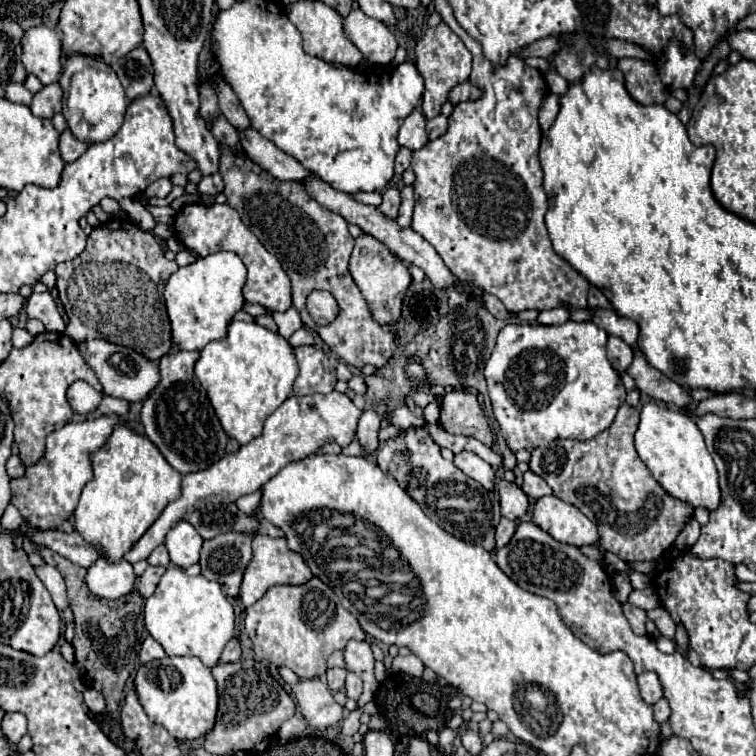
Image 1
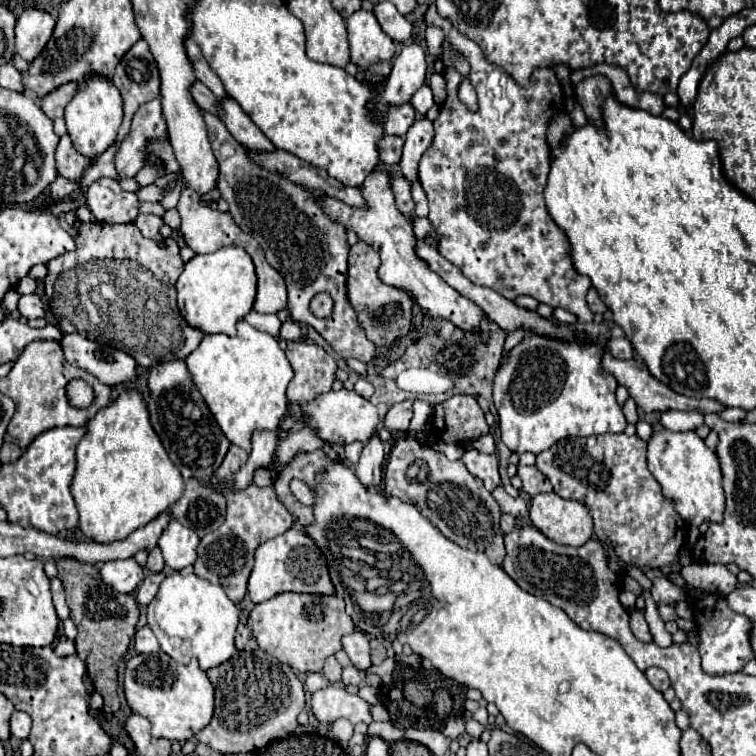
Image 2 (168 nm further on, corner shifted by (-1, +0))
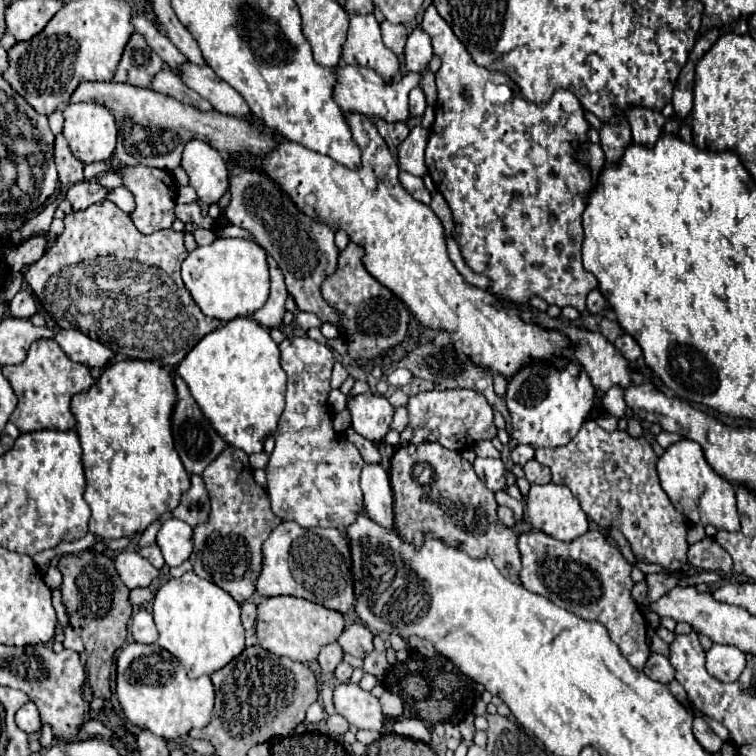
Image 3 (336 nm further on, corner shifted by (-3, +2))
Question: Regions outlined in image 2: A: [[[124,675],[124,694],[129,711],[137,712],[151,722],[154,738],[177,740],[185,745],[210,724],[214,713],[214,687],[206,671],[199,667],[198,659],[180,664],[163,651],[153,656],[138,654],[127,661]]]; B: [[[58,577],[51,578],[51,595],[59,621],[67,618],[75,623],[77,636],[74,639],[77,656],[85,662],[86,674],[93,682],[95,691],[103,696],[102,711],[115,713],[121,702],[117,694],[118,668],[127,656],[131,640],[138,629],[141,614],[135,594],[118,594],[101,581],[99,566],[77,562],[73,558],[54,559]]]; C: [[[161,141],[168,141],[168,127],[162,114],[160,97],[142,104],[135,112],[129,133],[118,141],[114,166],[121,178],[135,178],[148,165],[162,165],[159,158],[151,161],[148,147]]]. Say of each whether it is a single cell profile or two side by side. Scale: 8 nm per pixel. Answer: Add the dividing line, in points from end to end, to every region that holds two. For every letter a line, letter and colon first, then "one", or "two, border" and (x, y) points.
A: one
B: two, border (57, 577), (63, 586), (70, 616)
C: one

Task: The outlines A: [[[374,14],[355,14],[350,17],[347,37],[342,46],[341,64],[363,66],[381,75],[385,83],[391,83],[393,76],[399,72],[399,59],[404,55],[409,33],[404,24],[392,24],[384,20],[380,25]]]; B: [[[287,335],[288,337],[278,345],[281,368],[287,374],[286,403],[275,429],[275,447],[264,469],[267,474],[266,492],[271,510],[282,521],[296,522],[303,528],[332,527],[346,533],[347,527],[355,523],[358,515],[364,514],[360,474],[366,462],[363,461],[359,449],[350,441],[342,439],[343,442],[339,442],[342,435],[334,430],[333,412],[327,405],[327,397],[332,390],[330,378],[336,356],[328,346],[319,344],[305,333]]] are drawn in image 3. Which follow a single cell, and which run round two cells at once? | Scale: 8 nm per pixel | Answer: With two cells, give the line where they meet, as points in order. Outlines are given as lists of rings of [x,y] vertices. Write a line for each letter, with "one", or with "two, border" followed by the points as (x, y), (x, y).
A: two, border (380, 25), (379, 29), (383, 43), (397, 55)
B: one

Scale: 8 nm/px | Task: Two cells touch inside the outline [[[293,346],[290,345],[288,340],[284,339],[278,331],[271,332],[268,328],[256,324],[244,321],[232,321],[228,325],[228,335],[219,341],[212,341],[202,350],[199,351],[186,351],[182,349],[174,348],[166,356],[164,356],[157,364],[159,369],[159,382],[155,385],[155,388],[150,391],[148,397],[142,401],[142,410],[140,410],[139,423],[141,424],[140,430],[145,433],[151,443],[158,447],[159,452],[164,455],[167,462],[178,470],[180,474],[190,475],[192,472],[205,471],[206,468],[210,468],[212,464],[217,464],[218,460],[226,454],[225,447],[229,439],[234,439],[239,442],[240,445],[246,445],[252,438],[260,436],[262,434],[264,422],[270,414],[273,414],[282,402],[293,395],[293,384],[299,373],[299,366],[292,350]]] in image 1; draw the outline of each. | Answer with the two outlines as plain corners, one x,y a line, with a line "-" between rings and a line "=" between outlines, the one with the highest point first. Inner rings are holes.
232,321
226,338
212,341
199,350
194,373
229,439
246,445
252,438
260,436
266,418
293,395
299,366
292,348
278,331
271,332
255,321
=
174,348
157,364
159,382
142,401
139,423
151,443
158,447
167,462
180,474
205,471
226,454
225,447
229,436
224,432
206,391
200,385
194,365
199,351
186,351

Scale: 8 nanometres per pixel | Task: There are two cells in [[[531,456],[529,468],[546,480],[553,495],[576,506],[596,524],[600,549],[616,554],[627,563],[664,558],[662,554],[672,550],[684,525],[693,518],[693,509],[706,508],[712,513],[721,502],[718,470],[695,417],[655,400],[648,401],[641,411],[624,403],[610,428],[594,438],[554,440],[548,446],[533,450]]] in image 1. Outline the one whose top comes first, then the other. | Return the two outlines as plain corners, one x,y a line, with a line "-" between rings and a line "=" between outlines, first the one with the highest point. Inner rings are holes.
651,400
639,411
639,418
635,432
636,452
654,480
670,496
690,504
693,509
706,508
710,513
717,510
721,502
718,470
695,417
=
624,403
620,405
614,423
590,440
558,439
548,446
532,451
529,461
532,472
541,476
552,488
553,495
572,506
596,524
599,532
597,545
604,552
619,556
624,562
655,561
664,558
664,552
672,550
684,525
693,518
690,504
673,498
654,480
635,447
635,432
639,424
639,411

